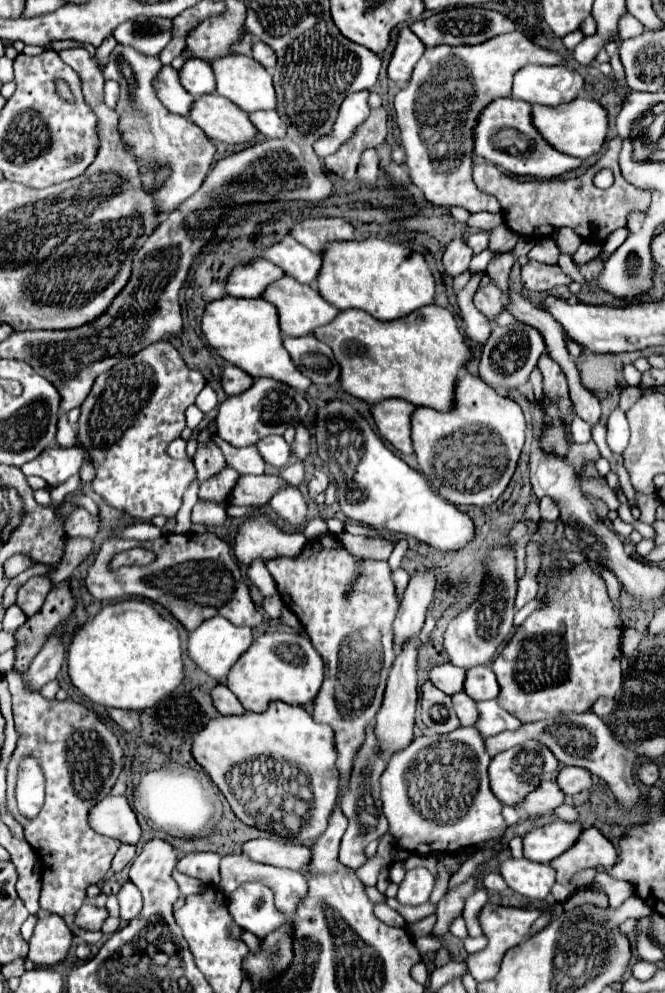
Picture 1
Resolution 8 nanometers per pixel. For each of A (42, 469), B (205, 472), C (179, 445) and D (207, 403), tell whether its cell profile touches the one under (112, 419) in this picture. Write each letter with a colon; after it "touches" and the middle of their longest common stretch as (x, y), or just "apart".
A: touches (84, 445)
B: touches (194, 467)
C: touches (169, 454)
D: touches (200, 391)

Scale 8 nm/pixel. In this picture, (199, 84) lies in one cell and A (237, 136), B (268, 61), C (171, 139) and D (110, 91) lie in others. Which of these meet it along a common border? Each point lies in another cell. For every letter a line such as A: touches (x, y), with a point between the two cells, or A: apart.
A: touches (204, 95)
B: apart
C: apart
D: apart

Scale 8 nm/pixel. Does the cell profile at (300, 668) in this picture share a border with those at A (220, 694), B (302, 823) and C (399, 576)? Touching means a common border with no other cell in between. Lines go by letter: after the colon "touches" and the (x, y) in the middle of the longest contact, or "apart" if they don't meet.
A: touches (236, 696)
B: touches (273, 702)
C: apart

